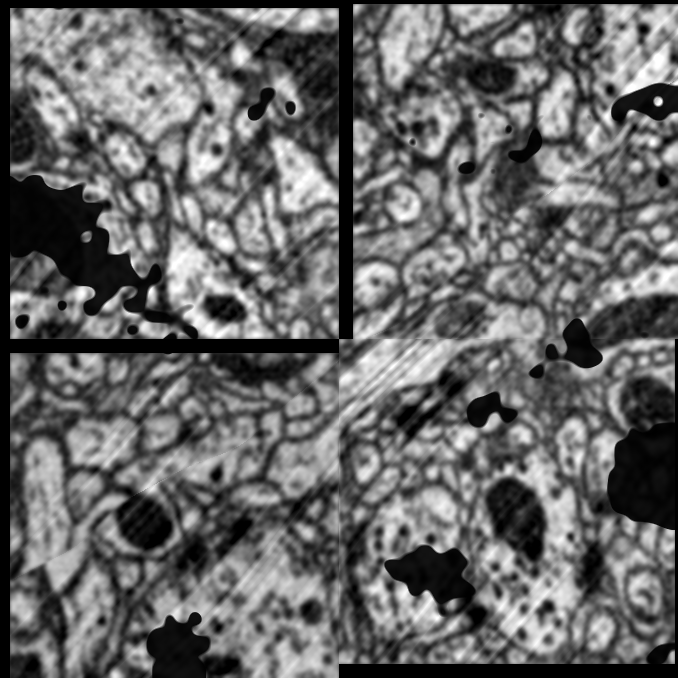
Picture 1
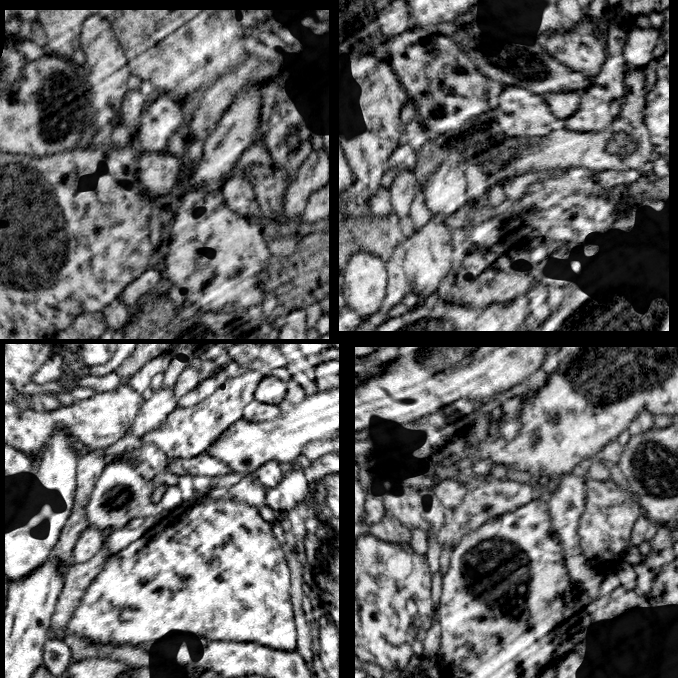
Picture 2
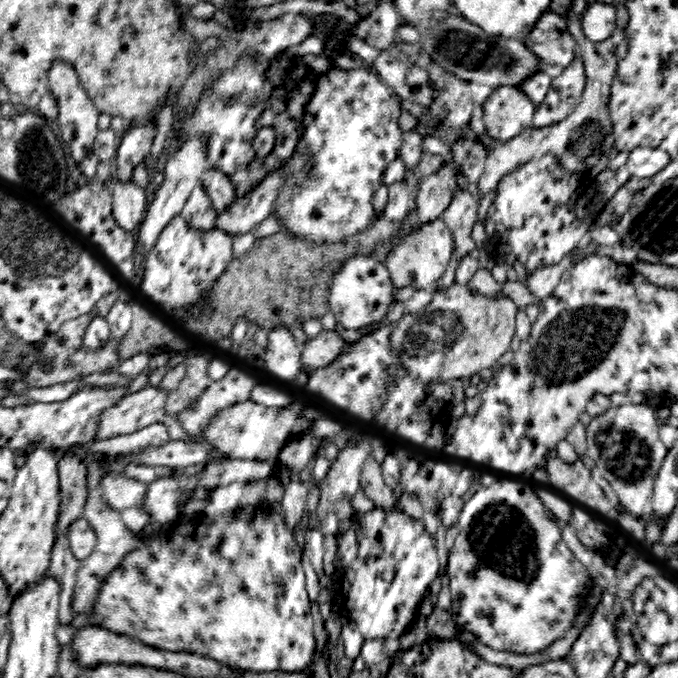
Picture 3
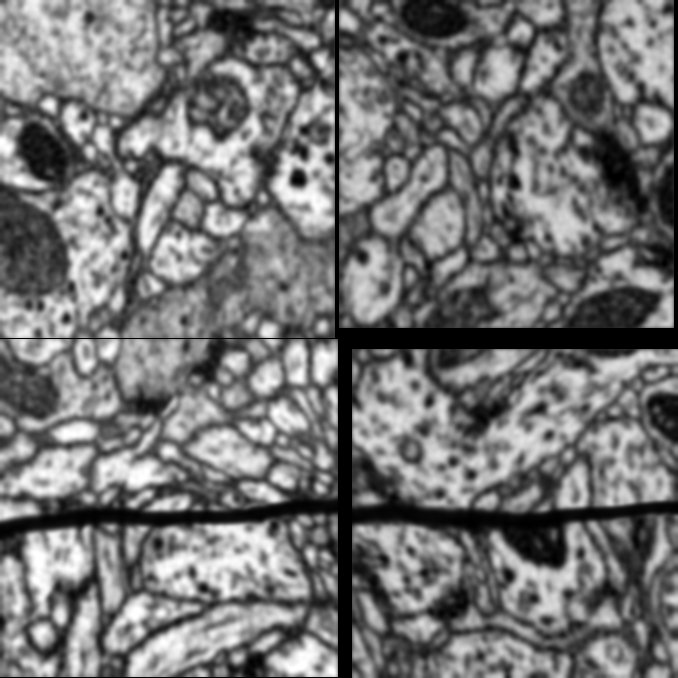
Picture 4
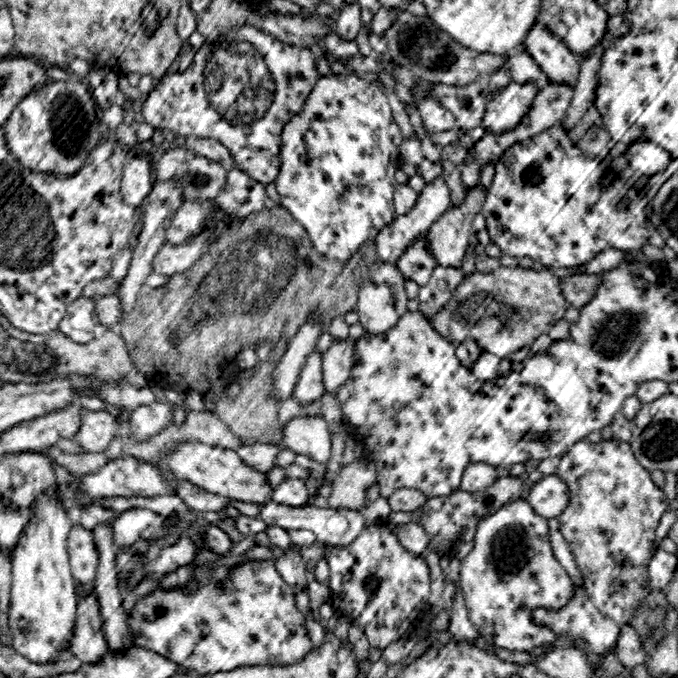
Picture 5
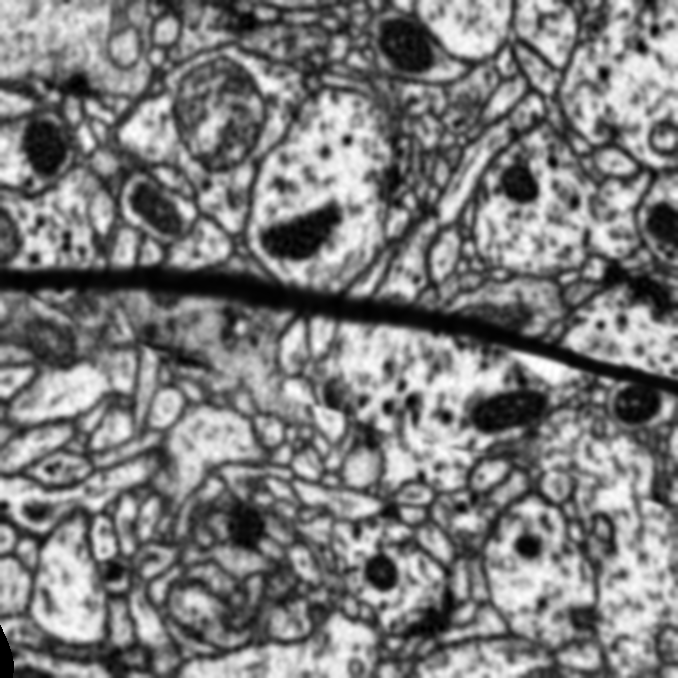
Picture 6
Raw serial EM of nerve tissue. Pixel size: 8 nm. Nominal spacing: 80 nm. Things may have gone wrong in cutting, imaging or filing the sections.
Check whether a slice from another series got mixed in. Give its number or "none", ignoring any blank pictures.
none

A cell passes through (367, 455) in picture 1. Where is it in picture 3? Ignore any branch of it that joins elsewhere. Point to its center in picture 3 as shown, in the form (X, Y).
(373, 483)

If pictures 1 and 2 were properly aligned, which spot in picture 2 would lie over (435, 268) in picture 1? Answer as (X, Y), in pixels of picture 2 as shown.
(416, 268)

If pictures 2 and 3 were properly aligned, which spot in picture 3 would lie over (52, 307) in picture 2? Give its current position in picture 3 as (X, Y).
(68, 297)

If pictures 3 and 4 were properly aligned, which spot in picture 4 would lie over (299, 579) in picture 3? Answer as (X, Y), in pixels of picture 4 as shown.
(291, 536)

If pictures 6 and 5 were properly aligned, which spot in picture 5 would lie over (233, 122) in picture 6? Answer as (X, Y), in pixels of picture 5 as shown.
(252, 92)

